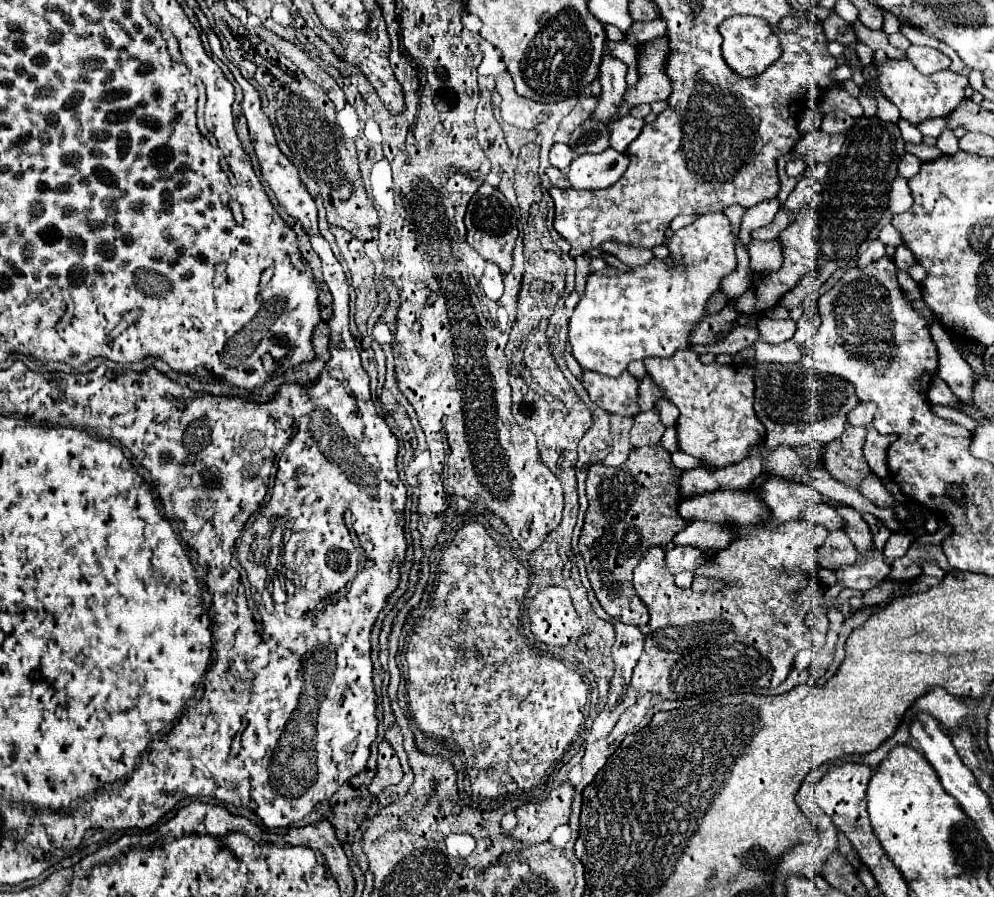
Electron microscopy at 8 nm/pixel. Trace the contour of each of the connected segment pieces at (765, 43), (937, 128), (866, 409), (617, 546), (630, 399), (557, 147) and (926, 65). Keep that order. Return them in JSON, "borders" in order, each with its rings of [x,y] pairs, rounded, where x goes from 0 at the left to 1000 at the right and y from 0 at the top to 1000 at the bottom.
{"borders":[[[[738,17],[723,28],[723,37],[727,41],[727,66],[731,72],[741,79],[745,86],[762,86],[766,84],[778,68],[784,66],[784,43],[770,28],[770,22],[756,17]]],[[[931,133],[929,137],[925,137],[925,146],[929,151],[937,151],[937,153],[945,153],[945,148],[949,146],[949,142],[953,142],[953,135],[949,133]]],[[[864,449],[854,463],[852,463],[852,472],[858,476],[872,476],[876,474],[876,467],[880,463],[880,452],[878,449]]],[[[665,496],[637,501],[625,521],[609,521],[601,516],[593,523],[591,530],[593,567],[589,572],[589,585],[582,599],[582,616],[589,625],[591,643],[595,648],[595,654],[605,677],[617,690],[629,697],[649,697],[653,692],[653,683],[649,681],[649,674],[641,668],[641,661],[637,659],[637,650],[635,650],[637,634],[643,630],[651,612],[673,605],[685,590],[691,588],[691,583],[681,572],[681,563],[685,561],[685,552],[681,547],[683,530],[685,523],[675,518],[675,507]]],[[[599,414],[585,416],[585,429],[593,438],[595,447],[619,463],[641,463],[641,423],[637,423],[631,414],[625,420],[611,420]]],[[[558,159],[556,164],[554,164],[554,171],[552,171],[552,177],[554,177],[554,184],[556,186],[560,186],[560,188],[570,188],[572,186],[572,182],[576,179],[576,168],[572,166],[572,162],[568,162],[568,159]]],[[[916,50],[912,55],[912,64],[929,84],[937,84],[941,79],[957,75],[957,66],[953,61],[949,61],[947,57],[937,55],[937,52],[921,52],[921,50]]]]}

